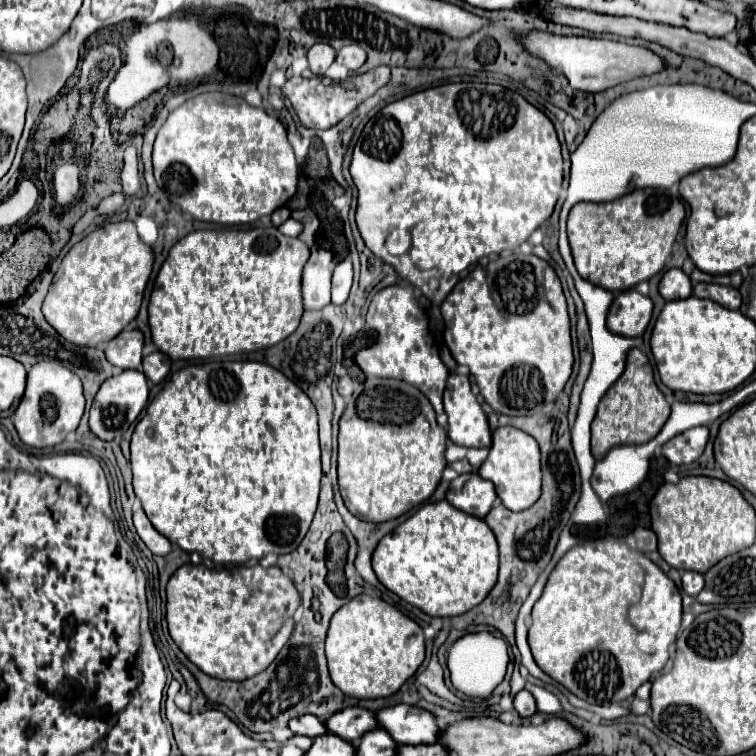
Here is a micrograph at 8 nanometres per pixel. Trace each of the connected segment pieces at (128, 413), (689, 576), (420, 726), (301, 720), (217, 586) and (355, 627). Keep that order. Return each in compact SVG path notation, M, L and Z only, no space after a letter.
M126 370L118 376L112 376L100 386L94 398L94 404L90 408L90 422L88 422L90 430L102 440L108 440L108 442L114 440L116 436L122 436L130 428L130 424L138 418L146 402L148 402L148 384L142 372Z
M684 572L682 574L682 588L686 594L696 596L704 588L704 576L698 572Z
M396 704L382 708L374 714L378 728L392 734L398 744L434 744L440 728L436 726L434 714L408 704Z
M304 714L304 716L298 716L298 718L292 718L288 722L288 728L294 732L294 734L304 734L304 736L318 736L318 734L326 734L326 726L324 722L318 718L318 716L312 716L312 714Z
M184 564L172 574L166 594L166 620L172 640L180 646L192 664L196 664L204 674L216 676L220 680L246 680L264 672L288 642L294 628L292 616L300 606L300 594L292 578L286 576L278 566L262 568L260 564L232 570L208 570L204 564Z
M360 594L344 604L330 622L326 658L332 682L352 698L386 698L424 662L426 646L422 628L382 598Z

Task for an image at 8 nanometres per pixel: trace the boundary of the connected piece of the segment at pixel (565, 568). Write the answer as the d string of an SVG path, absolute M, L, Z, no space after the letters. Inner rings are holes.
M605 536L598 539L588 539L588 541L583 541L574 546L556 564L556 568L552 570L552 574L550 574L550 578L546 582L544 594L534 604L532 626L530 626L530 632L528 632L528 642L530 642L530 648L532 648L536 664L546 674L550 674L556 682L560 682L562 686L566 686L572 694L576 694L578 698L582 698L582 700L586 700L590 704L622 702L622 700L634 696L634 692L638 690L638 686L642 686L644 682L648 682L652 674L660 672L666 666L668 656L670 656L668 650L670 650L670 644L676 640L680 624L682 624L682 596L680 596L680 590L676 588L676 584L650 558L646 558L642 552L628 548L624 542L620 542L619 537Z

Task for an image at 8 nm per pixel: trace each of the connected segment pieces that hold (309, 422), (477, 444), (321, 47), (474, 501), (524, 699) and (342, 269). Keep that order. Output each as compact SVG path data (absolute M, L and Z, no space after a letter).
M206 362L186 366L170 376L158 396L146 408L146 414L136 424L130 442L130 464L132 464L132 484L134 494L140 498L144 512L152 518L152 526L160 530L172 544L180 546L186 552L198 552L202 558L208 558L216 564L246 564L250 560L260 560L266 554L288 554L298 548L304 540L310 522L318 506L322 464L320 464L320 444L318 444L318 416L312 402L306 394L280 370L262 364L262 362Z
M450 374L444 390L444 410L448 414L448 438L466 448L490 448L492 430L488 418L470 390L466 376Z
M314 44L310 50L308 50L308 62L310 62L310 70L318 76L326 74L326 70L332 66L336 58L336 50L328 44Z
M468 472L450 482L446 500L466 514L484 518L490 512L492 502L496 500L496 490L490 480L480 478L480 474Z
M520 690L514 696L514 708L522 718L528 718L528 716L532 716L536 712L536 700L528 690Z
M342 260L332 276L332 304L344 304L352 288L352 262Z

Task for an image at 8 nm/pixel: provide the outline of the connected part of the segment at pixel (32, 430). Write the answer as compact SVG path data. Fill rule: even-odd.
M54 360L38 362L28 372L28 386L18 410L12 416L12 422L24 444L34 448L48 448L64 442L66 434L78 428L84 406L86 402L82 394L82 382L80 378L76 378L76 374Z

